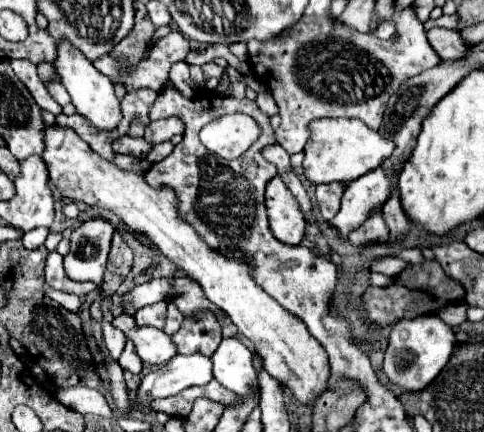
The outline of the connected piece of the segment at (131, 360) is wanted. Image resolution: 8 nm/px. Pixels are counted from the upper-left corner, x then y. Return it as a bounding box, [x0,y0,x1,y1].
[118,338,143,374]

